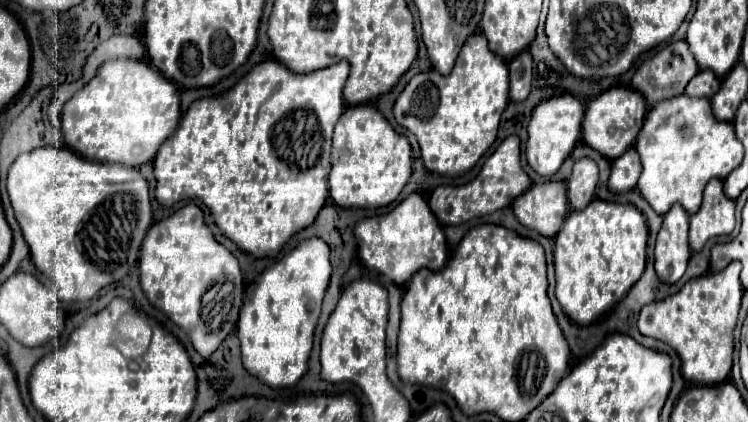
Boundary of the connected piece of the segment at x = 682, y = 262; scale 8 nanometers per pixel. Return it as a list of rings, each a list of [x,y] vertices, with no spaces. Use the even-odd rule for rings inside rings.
[[[674,204],[662,222],[656,240],[656,272],[660,280],[672,284],[686,272],[690,258],[688,246],[688,214],[682,206]]]

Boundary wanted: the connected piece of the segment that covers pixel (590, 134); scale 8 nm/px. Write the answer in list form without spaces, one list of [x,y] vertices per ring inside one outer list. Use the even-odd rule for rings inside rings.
[[[624,86],[608,88],[606,92],[596,96],[588,104],[586,116],[582,122],[582,138],[588,146],[592,146],[600,154],[604,154],[608,160],[614,160],[620,154],[624,154],[624,150],[628,150],[628,146],[634,144],[644,116],[646,116],[646,100],[644,100],[642,92],[638,92],[634,88],[624,88]]]

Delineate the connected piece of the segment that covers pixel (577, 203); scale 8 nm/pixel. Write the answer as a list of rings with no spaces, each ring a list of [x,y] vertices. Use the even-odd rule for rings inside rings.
[[[584,156],[574,164],[572,176],[568,180],[568,200],[572,210],[582,210],[592,198],[598,184],[598,166],[592,158]]]

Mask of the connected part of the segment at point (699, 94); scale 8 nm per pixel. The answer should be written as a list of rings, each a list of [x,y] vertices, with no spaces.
[[[700,70],[686,86],[686,96],[690,98],[712,98],[720,88],[720,78],[710,70]]]

